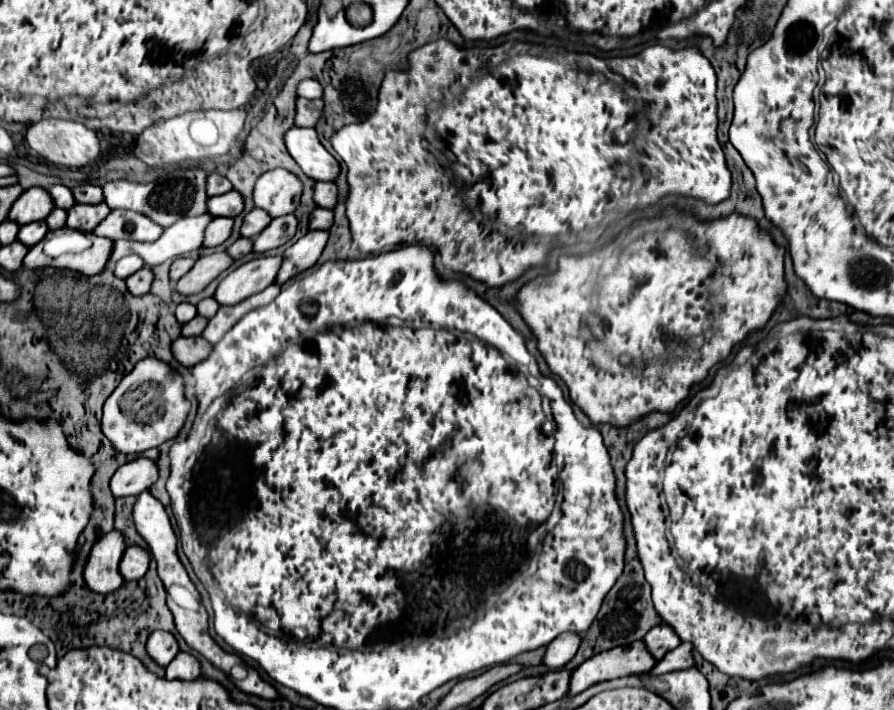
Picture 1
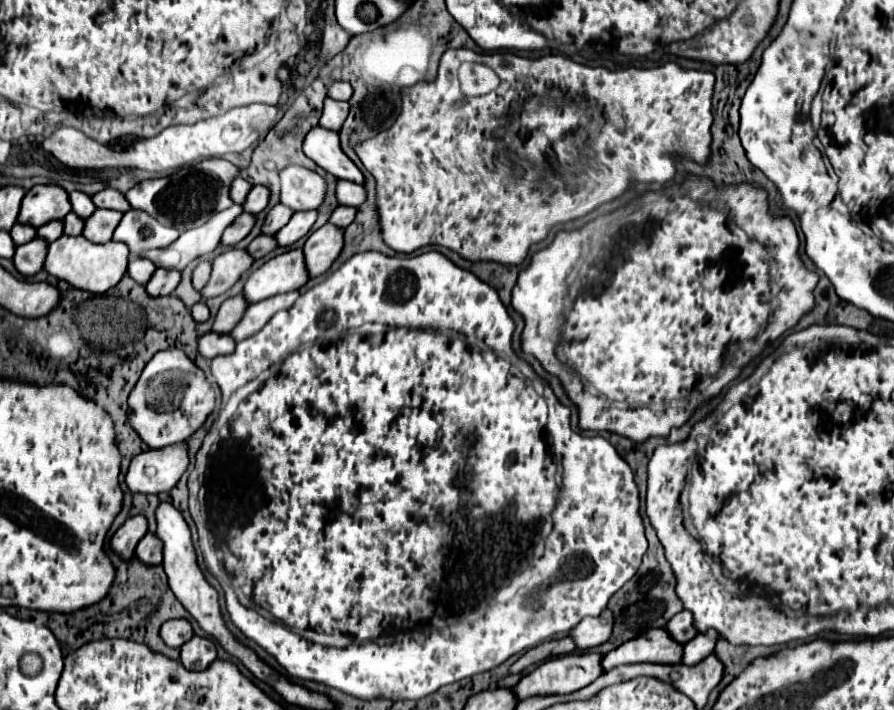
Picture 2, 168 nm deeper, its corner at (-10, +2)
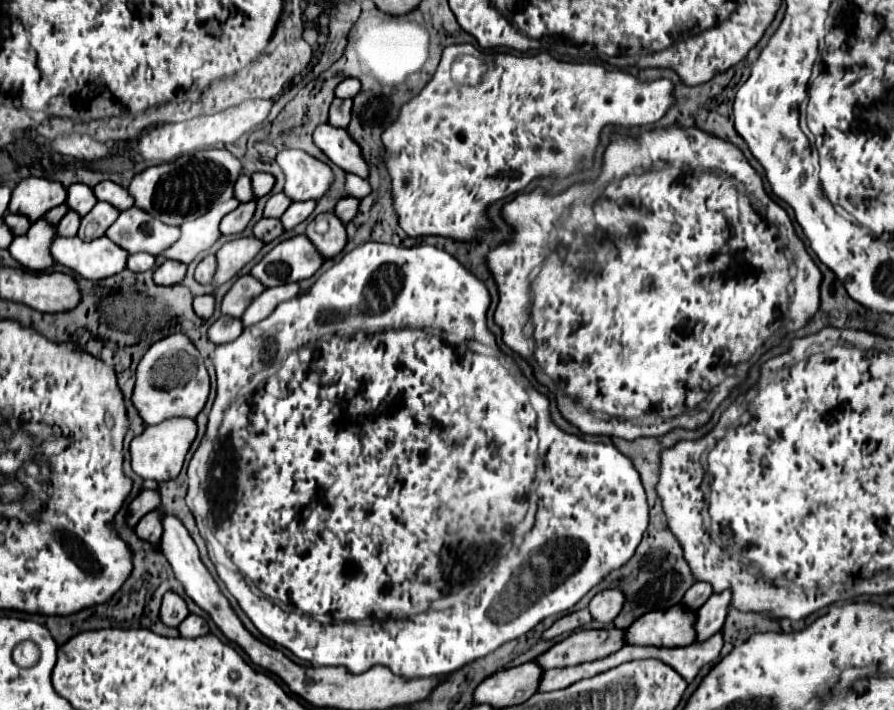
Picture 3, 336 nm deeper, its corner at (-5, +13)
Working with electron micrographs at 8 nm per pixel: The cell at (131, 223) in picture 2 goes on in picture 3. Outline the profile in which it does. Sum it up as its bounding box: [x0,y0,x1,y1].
[106,206,180,256]

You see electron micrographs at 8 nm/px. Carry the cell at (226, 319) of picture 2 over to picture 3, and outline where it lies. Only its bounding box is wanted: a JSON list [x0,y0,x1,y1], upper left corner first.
[222,274,266,318]

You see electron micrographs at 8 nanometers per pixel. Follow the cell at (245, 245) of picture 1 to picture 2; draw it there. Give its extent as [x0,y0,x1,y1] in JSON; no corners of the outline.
[247,235,277,259]

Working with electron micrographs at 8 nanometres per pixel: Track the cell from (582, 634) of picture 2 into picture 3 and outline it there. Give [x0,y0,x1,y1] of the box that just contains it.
[588,588,622,624]

